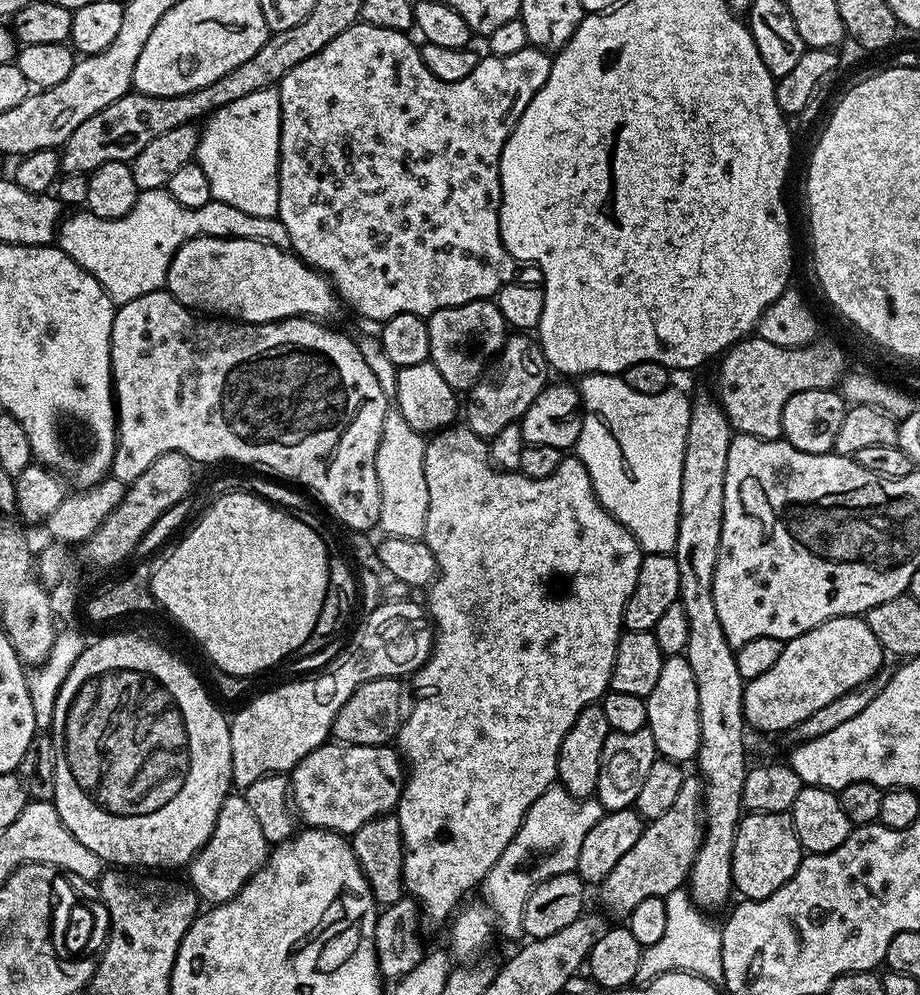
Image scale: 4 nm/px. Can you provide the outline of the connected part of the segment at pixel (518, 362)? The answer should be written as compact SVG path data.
M509 335L494 363L470 389L472 401L468 404L466 424L474 430L474 434L491 438L506 426L517 423L524 417L526 410L530 410L530 402L534 402L544 385L549 383L550 369L540 348L540 341L533 337L531 340L528 336L531 335Z

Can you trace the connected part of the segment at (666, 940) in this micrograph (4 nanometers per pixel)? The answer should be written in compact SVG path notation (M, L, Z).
M683 887L676 888L668 896L666 902L666 930L662 938L651 946L643 949L640 954L639 975L644 978L663 976L666 972L699 973L703 964L719 965L722 942L720 928L711 920L711 915L705 914L696 907L695 902Z

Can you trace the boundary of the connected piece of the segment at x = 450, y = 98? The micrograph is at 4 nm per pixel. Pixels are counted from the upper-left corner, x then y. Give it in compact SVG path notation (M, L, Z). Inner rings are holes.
M357 22L350 26L350 30L338 34L338 38L334 38L334 42L330 42L330 46L326 46L318 54L314 54L314 58L306 58L306 62L298 62L298 66L294 66L294 70L290 70L290 74L283 76L278 85L280 94L280 177L278 178L278 210L276 216L282 222L282 226L286 226L286 234L290 234L291 251L295 252L305 264L315 268L318 272L323 272L334 285L334 291L343 303L345 300L358 315L365 316L368 320L377 320L377 322L389 320L403 312L427 318L443 308L462 306L466 302L474 302L475 300L486 300L495 297L502 286L511 284L517 279L517 261L513 260L511 254L508 253L500 237L500 159L502 158L502 146L506 146L506 138L510 138L518 118L522 118L522 114L526 114L526 106L530 106L534 94L538 94L538 90L542 90L542 86L546 86L546 78L550 78L553 61L553 57L549 53L540 48L529 46L505 56L485 55L474 66L474 70L470 74L466 74L466 78L462 78L458 82L442 82L438 78L434 78L434 74L430 74L430 70L426 70L426 66L420 57L420 48L417 45L412 45L410 37L411 35L403 32L382 30L378 26Z

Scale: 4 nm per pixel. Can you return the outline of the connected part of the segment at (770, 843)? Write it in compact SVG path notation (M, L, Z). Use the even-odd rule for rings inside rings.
M750 812L741 815L732 851L732 882L735 891L741 892L744 900L761 900L774 894L774 890L781 888L792 877L794 870L798 870L801 859L800 839L789 813Z

